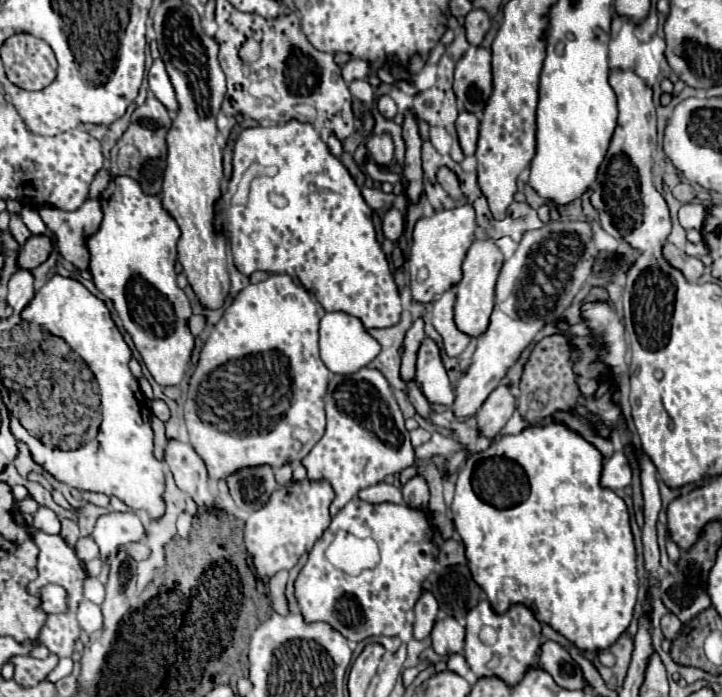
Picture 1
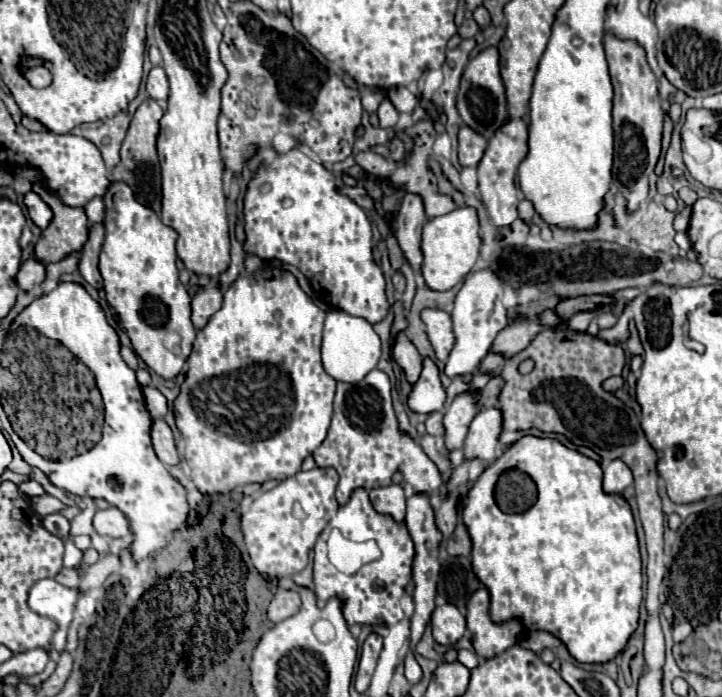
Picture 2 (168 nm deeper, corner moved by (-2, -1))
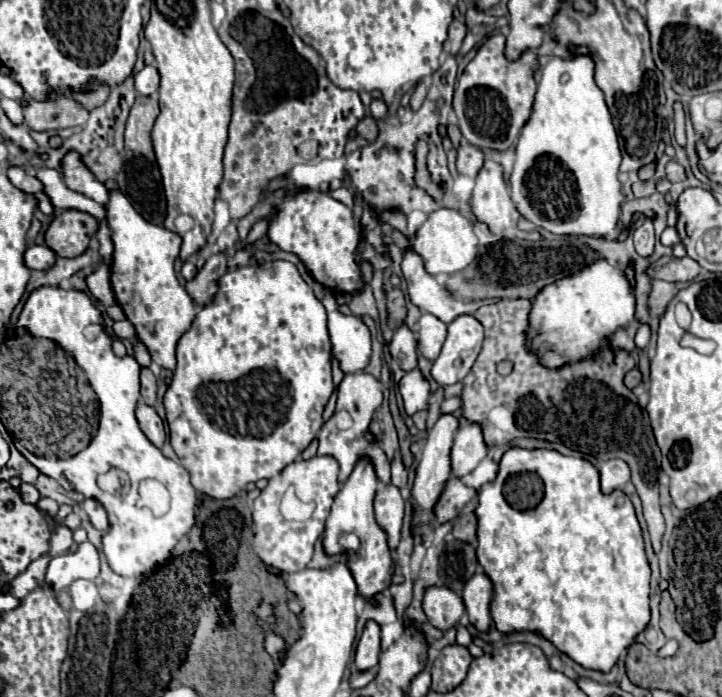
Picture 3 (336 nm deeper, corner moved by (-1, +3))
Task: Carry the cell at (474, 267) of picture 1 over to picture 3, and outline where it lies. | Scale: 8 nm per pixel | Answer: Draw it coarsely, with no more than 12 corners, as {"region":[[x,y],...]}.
{"region":[[461,314],[431,376],[455,384],[467,376],[483,346],[483,324]]}

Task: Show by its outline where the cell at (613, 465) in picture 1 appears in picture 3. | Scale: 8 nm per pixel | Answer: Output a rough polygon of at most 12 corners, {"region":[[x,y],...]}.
{"region":[[623,460],[601,466],[601,490],[609,494],[631,478]]}

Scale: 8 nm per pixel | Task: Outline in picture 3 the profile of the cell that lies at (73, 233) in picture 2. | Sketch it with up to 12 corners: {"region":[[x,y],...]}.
{"region":[[79,210],[53,216],[45,244],[63,258],[89,246],[97,220]]}

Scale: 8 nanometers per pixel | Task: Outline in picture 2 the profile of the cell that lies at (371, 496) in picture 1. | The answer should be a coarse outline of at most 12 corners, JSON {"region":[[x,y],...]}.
{"region":[[392,484],[370,490],[376,512],[404,522],[406,494]]}

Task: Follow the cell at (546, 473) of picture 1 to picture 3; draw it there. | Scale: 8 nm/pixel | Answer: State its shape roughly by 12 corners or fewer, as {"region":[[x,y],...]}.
{"region":[[553,448],[479,488],[503,634],[609,672],[649,624],[631,500]]}

